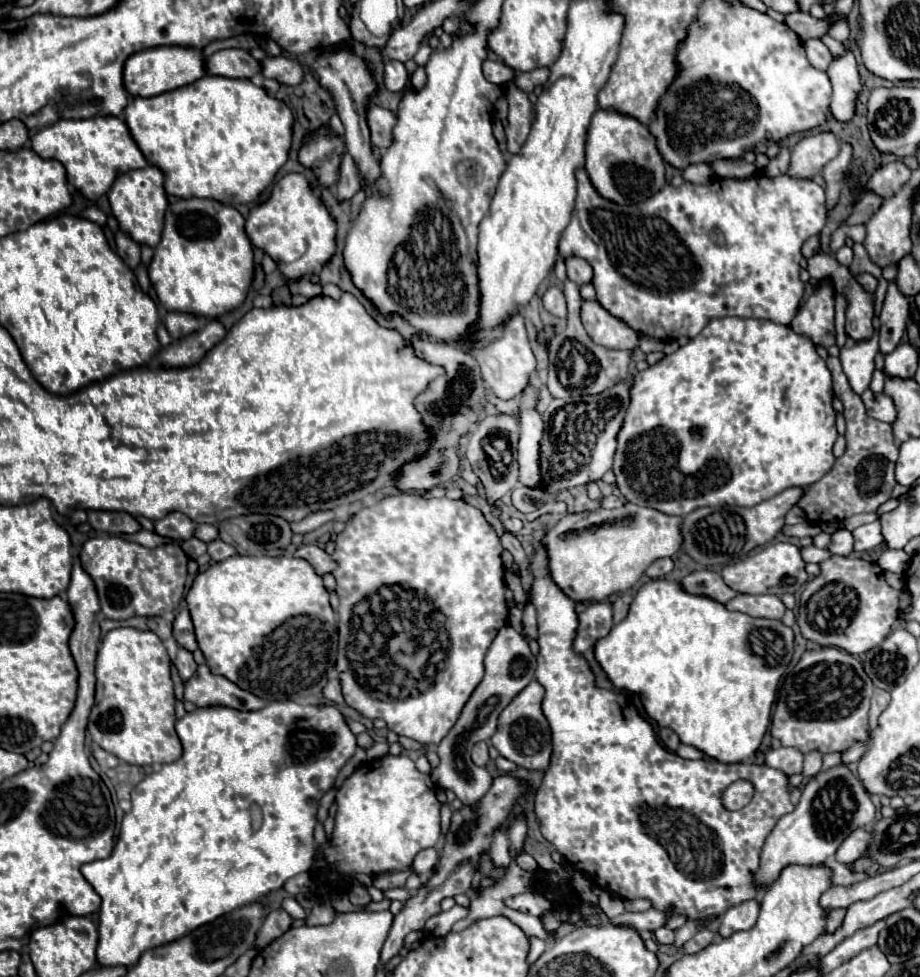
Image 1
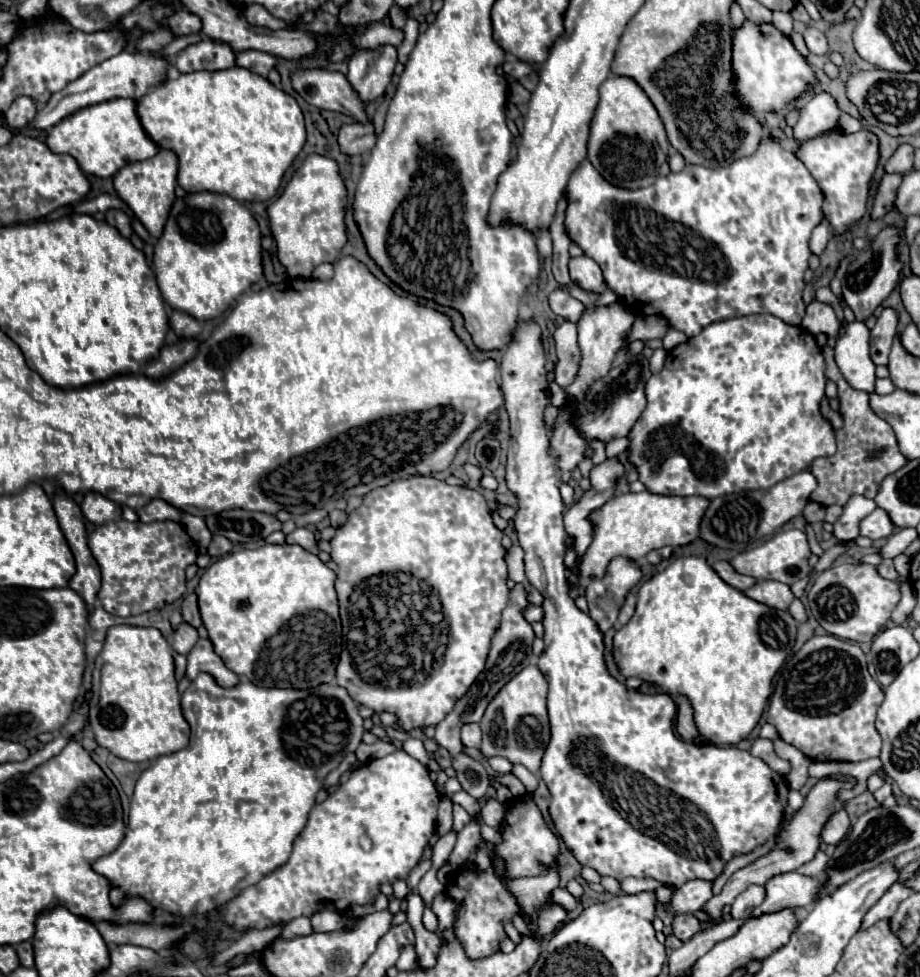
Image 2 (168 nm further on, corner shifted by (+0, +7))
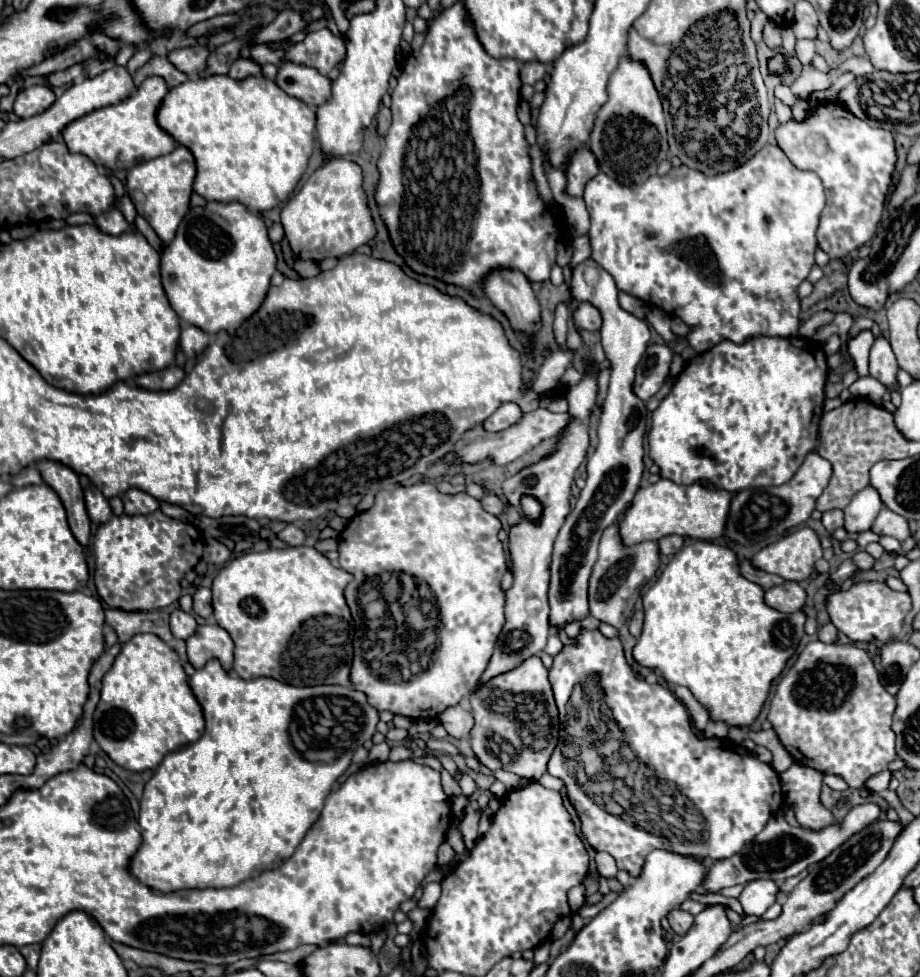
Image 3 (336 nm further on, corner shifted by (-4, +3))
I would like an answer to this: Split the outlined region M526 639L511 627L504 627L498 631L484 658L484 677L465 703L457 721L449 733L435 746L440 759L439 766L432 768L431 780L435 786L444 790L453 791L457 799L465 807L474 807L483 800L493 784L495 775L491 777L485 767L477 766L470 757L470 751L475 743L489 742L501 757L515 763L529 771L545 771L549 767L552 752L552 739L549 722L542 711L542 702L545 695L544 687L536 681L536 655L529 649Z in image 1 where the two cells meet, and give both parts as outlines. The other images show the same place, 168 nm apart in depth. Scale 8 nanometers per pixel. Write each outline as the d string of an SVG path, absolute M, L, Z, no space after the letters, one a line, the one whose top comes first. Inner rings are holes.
M511 627L498 631L484 658L484 677L465 703L457 721L449 733L435 746L440 759L439 766L432 768L431 780L435 786L453 791L457 799L465 807L474 807L483 800L493 784L495 775L491 777L485 767L477 766L470 757L475 743L489 742L495 734L497 721L503 709L511 703L526 685L536 680L536 655L529 649L526 639Z
M536 680L526 685L500 713L495 734L489 740L501 757L529 771L545 771L551 759L551 731L542 711L544 695L544 687Z

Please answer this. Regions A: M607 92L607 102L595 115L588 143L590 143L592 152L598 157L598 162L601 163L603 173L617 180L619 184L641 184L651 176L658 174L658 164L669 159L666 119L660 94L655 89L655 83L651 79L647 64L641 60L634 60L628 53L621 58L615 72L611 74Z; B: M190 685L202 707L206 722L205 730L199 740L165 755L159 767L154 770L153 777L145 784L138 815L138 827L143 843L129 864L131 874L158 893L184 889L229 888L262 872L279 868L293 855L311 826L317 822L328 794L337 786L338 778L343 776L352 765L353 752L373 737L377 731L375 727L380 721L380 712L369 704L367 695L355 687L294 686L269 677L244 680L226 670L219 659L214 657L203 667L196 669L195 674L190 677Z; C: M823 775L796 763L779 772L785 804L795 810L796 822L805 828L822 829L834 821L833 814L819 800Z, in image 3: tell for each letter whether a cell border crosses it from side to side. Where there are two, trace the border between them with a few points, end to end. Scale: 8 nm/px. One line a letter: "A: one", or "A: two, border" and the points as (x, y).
A: one
B: one
C: one

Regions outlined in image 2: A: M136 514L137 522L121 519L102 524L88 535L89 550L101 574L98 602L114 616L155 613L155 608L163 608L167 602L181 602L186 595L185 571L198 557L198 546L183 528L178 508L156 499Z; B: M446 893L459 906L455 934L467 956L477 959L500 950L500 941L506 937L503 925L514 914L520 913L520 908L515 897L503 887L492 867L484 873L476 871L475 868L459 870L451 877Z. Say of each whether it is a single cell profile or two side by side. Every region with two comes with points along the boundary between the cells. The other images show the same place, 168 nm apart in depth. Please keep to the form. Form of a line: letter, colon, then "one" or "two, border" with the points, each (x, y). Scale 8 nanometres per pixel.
A: two, border (139, 521), (150, 522), (170, 519), (180, 523)
B: one

